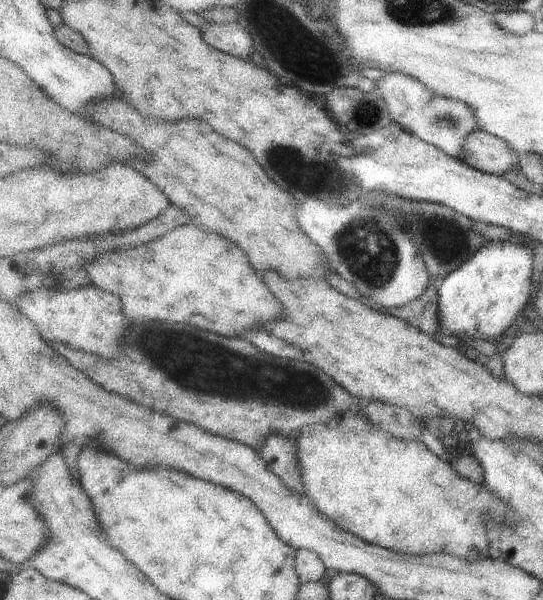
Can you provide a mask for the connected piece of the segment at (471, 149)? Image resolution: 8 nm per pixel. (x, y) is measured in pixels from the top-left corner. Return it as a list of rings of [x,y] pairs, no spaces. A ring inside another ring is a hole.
[[[482,129],[468,135],[464,145],[464,161],[486,173],[506,178],[510,169],[519,166],[520,156],[508,141]]]

